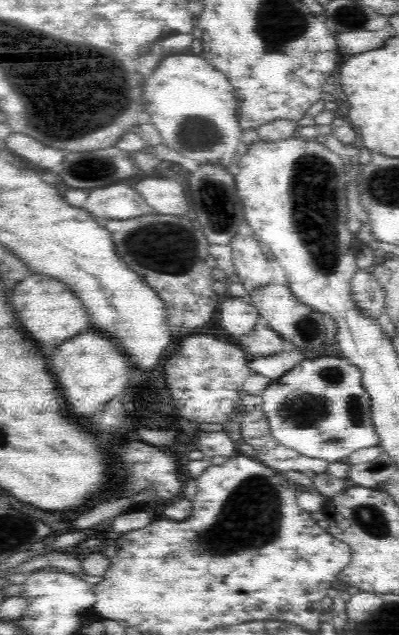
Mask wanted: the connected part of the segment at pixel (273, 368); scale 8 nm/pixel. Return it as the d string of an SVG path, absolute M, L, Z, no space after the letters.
M292 348L290 353L278 353L272 357L261 356L254 361L249 361L249 368L252 373L259 373L269 377L271 380L282 377L290 369L296 367L307 355L302 350Z

